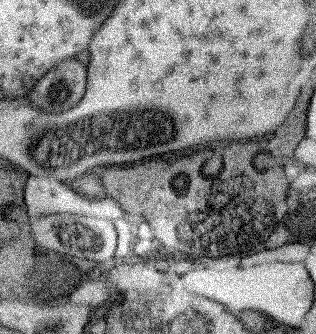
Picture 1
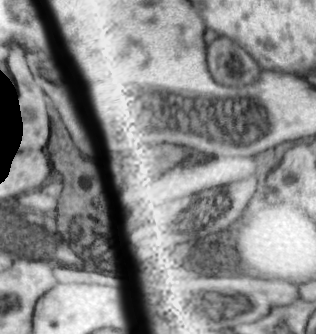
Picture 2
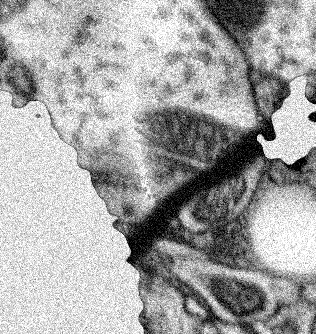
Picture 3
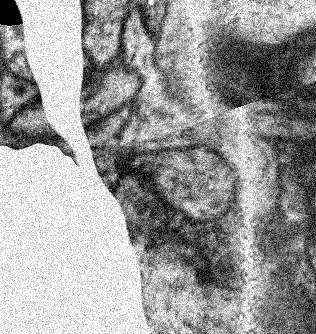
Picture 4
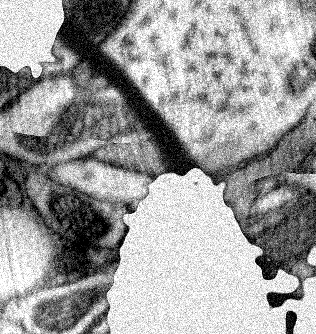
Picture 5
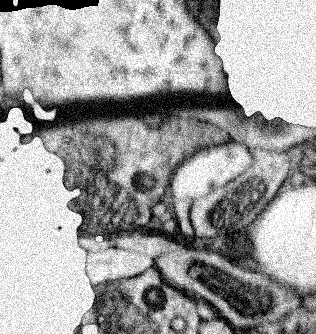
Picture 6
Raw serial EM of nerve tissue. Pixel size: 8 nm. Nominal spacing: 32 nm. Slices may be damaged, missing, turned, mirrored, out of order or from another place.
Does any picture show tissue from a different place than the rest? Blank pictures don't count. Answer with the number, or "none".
4

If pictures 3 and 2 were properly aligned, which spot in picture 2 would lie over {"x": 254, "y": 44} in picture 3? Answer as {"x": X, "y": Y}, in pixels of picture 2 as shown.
{"x": 210, "y": 5}

